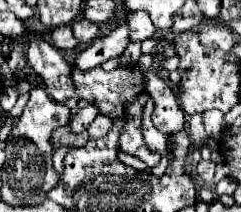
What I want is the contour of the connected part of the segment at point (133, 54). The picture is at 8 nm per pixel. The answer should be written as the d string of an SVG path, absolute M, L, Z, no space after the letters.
M130 42L126 50L121 55L119 67L127 67L128 65L132 65L132 66L136 65L141 55L142 55L141 43Z

